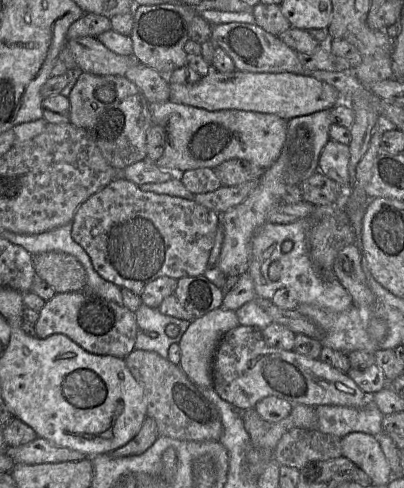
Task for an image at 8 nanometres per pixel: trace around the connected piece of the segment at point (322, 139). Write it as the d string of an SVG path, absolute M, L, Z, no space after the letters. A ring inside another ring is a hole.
M327 109L288 120L286 140L278 159L264 170L257 187L242 203L220 214L220 222L224 228L224 240L218 266L225 276L240 277L248 271L252 257L253 237L256 231L267 222L268 212L283 203L282 197L289 188L301 185L319 170L321 152L330 140L331 114L331 109Z

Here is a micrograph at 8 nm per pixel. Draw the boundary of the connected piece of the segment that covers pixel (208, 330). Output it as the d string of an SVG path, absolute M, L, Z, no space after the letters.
M217 308L207 314L194 318L185 333L179 346L181 359L179 366L187 378L200 390L200 388L213 387L212 360L221 338L230 330L240 325L235 311Z

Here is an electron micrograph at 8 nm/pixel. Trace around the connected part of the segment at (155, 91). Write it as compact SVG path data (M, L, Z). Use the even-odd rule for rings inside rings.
M139 62L130 67L124 76L140 89L149 104L169 101L168 78L156 70Z

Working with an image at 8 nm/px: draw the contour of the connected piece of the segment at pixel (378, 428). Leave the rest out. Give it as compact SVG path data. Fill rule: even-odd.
M372 397L360 408L338 405L319 405L315 407L316 429L341 439L351 432L365 432L377 436L383 432L383 413Z

